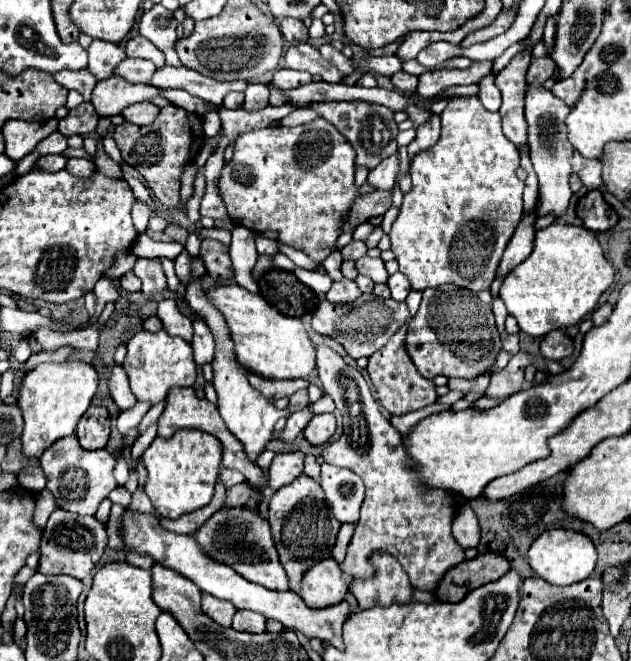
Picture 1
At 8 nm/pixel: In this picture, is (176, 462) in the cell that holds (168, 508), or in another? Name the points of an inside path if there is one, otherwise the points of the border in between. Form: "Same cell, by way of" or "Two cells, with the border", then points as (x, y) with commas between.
Same cell, by way of (161, 485)

